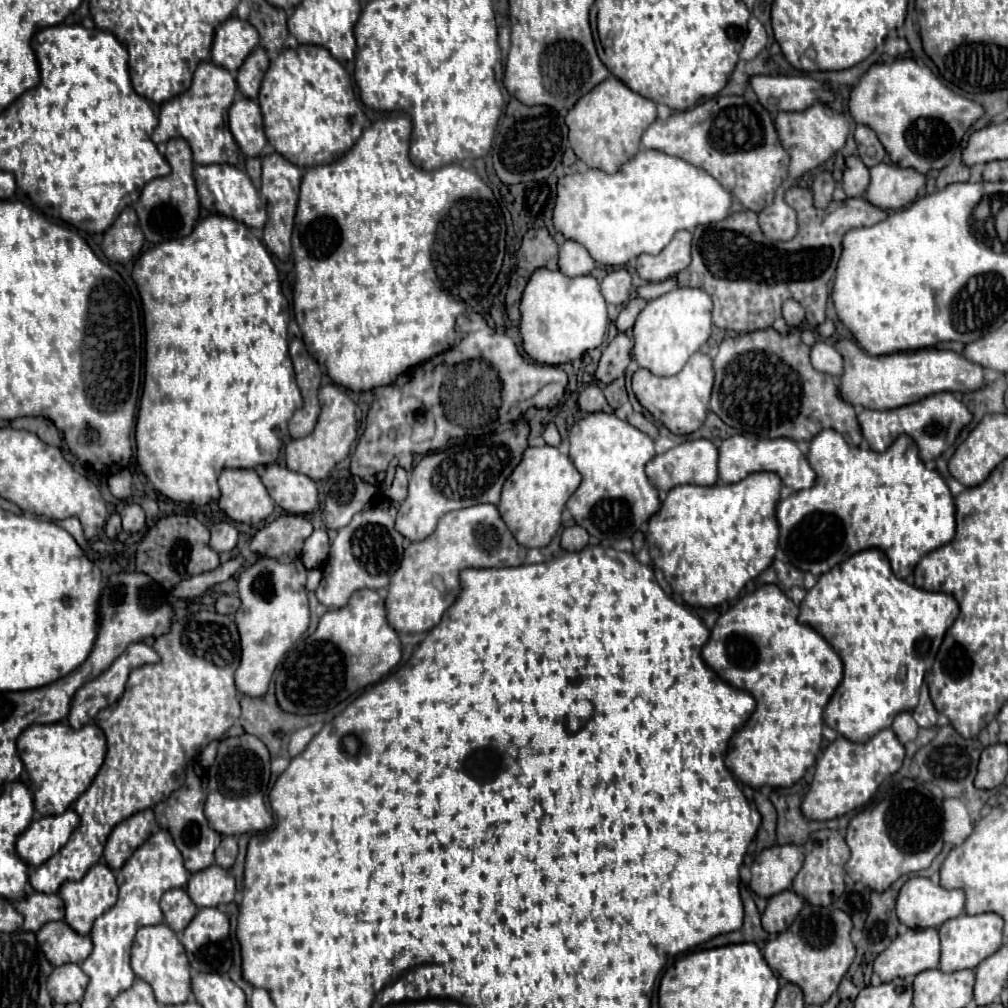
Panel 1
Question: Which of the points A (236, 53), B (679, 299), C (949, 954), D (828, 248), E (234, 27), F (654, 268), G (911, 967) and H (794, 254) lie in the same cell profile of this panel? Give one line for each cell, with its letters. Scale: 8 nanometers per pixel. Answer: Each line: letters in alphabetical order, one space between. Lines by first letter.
A E
B
C
D H
F
G

